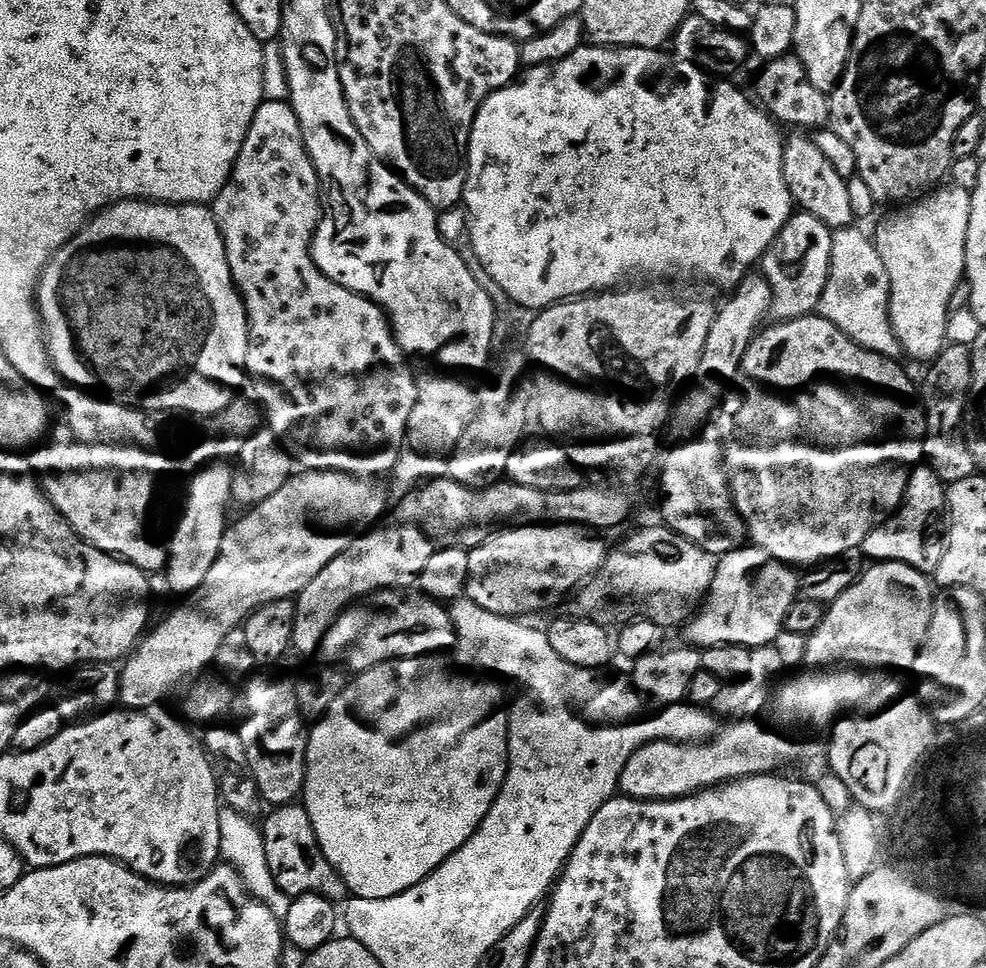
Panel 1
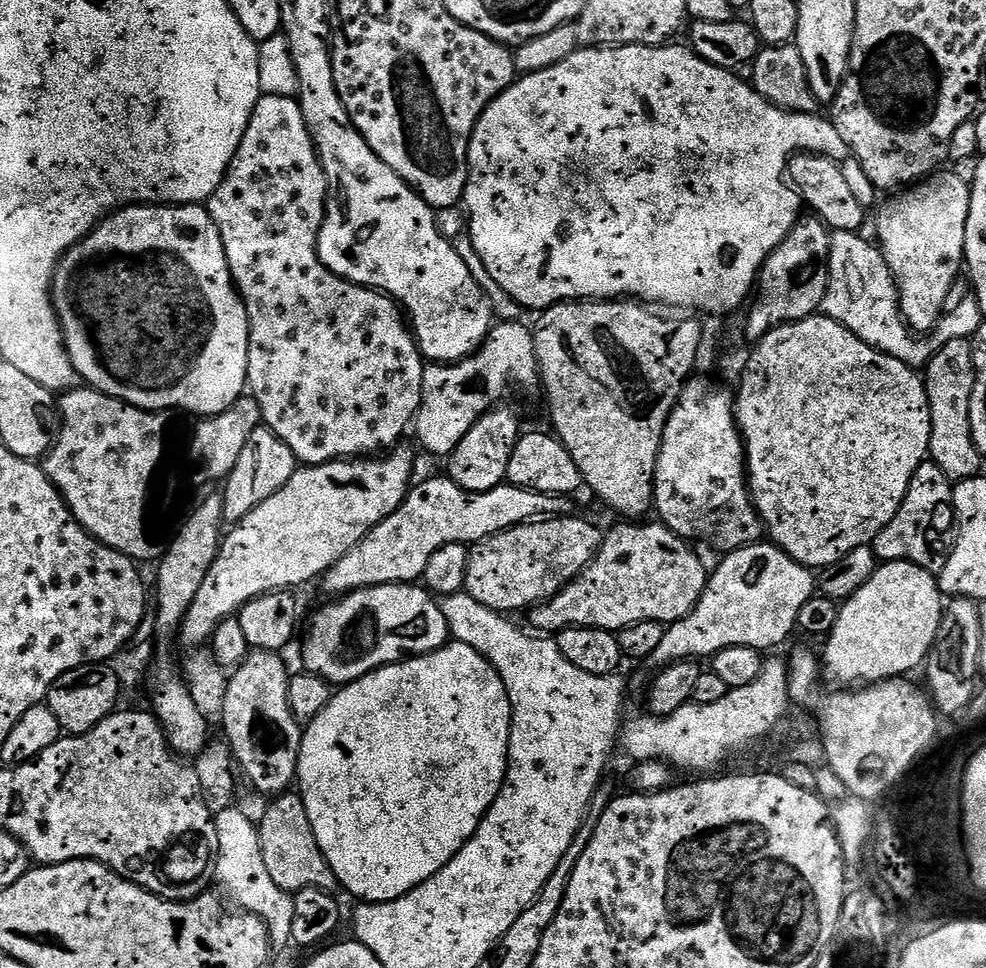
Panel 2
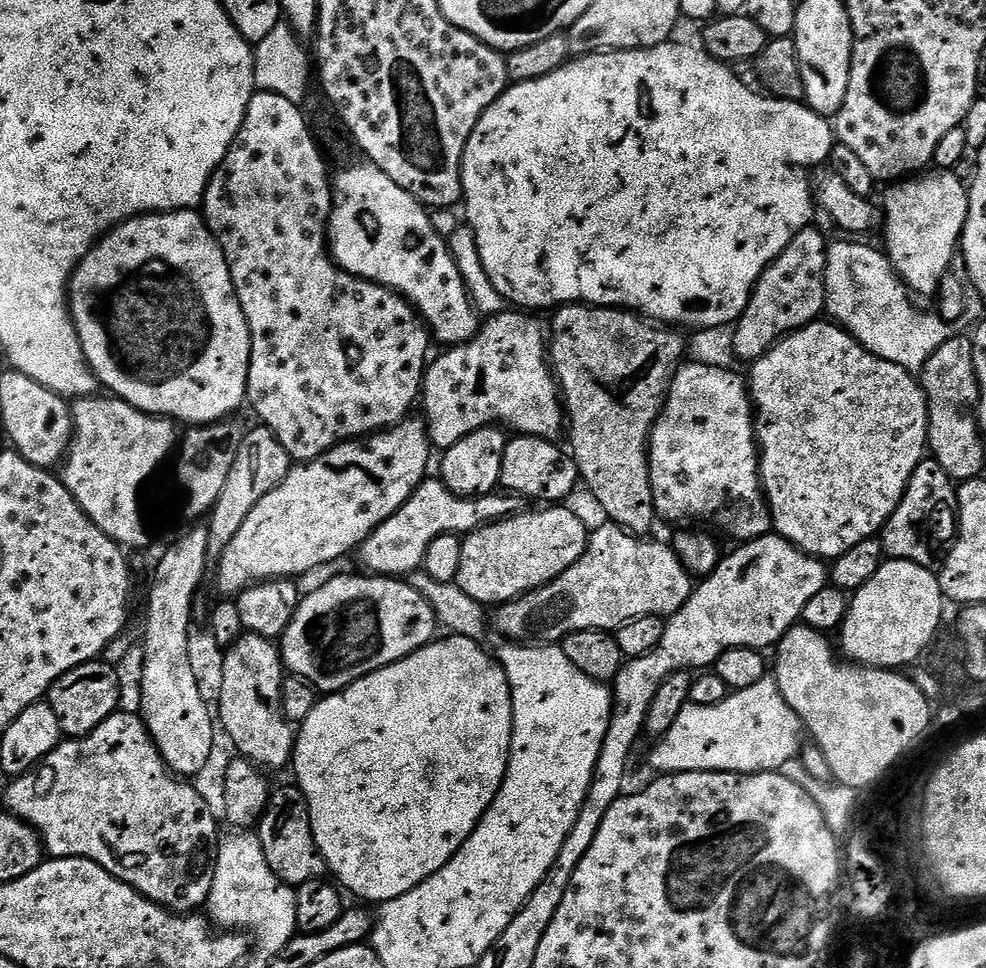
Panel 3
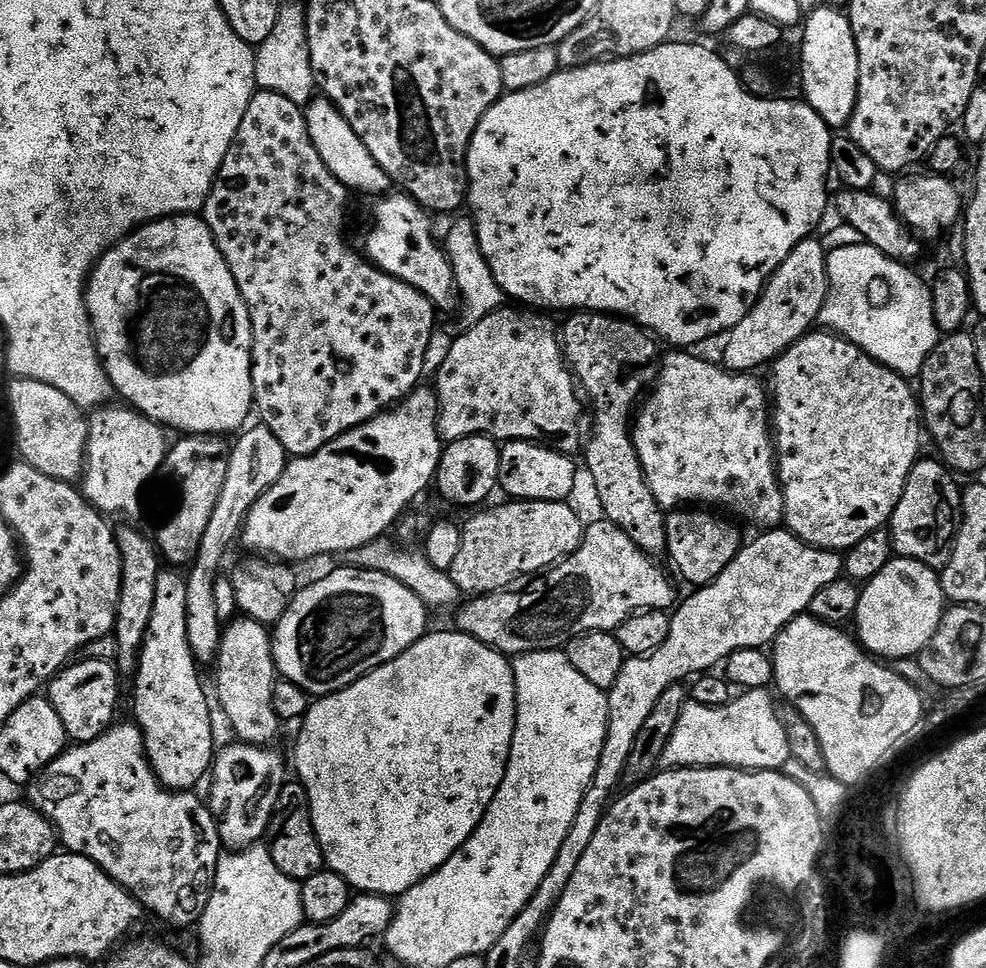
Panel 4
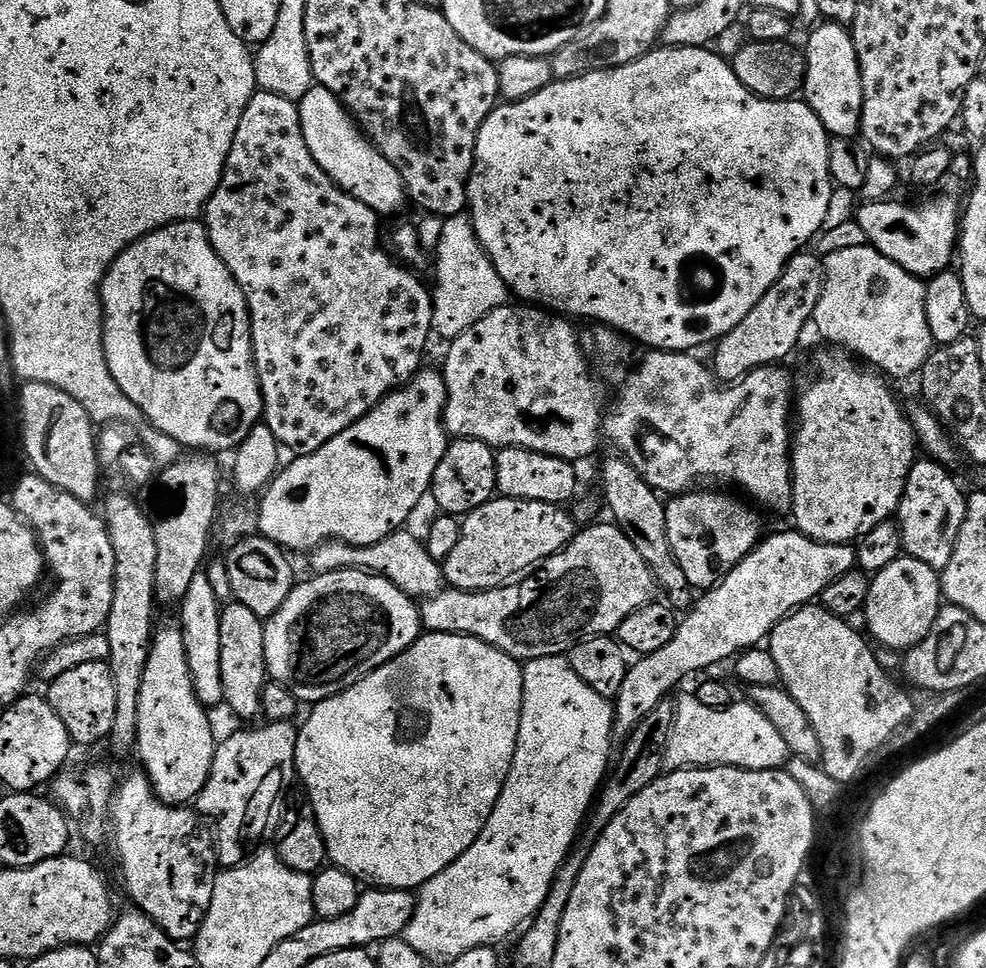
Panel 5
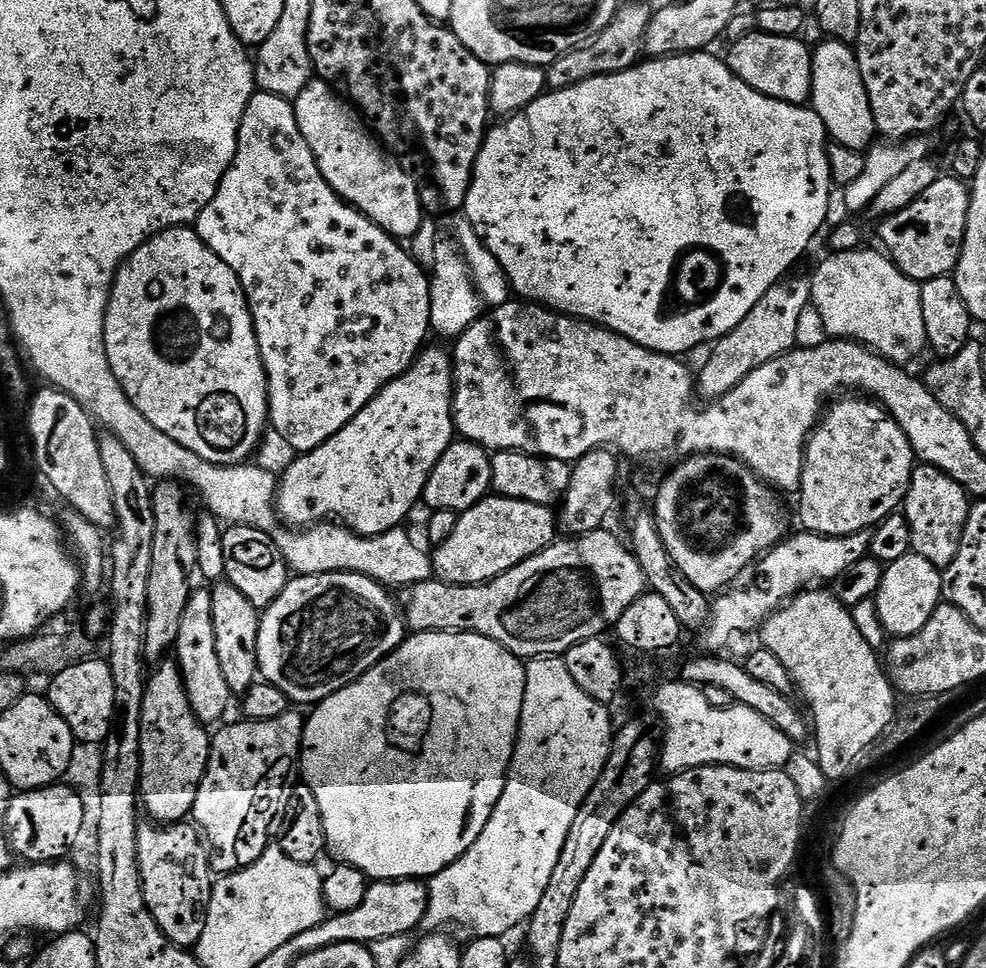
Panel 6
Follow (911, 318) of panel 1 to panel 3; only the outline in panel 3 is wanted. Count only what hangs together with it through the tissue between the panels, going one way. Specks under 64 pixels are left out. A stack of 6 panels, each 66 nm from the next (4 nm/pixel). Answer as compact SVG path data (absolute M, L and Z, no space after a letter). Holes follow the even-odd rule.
M928 170L923 174L913 174L899 182L884 196L882 204L882 228L884 224L884 244L886 255L892 262L900 279L908 286L909 293L917 297L935 297L942 278L949 275L952 259L957 259L962 244L962 233L968 217L968 188L965 181L956 177L952 170Z

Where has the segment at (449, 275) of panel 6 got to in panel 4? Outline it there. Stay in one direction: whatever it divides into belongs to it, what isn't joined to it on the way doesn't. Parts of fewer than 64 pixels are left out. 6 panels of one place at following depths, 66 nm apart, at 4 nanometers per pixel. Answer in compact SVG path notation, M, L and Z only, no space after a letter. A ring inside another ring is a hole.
M447 212L435 213L428 221L428 229L437 242L444 242L444 249L454 270L457 293L460 299L462 298L462 320L464 325L472 327L482 318L488 317L490 313L503 307L506 297L480 252L475 223L471 219L462 218L452 225L452 220L453 217Z

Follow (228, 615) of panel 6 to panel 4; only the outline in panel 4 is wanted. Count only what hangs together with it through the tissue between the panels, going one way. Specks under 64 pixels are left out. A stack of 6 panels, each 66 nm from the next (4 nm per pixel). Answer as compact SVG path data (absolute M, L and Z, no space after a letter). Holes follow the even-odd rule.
M240 614L236 619L229 620L223 625L220 633L220 648L216 652L214 669L216 668L216 696L220 699L220 708L232 727L232 732L241 744L258 744L268 746L272 739L279 734L282 721L274 714L274 686L278 679L274 654L272 653L272 632L248 616Z

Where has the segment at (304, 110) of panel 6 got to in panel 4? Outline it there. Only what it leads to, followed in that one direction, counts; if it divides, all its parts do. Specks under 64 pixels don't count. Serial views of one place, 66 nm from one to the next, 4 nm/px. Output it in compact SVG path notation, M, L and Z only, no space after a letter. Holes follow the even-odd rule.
M327 98L313 99L307 105L304 117L310 130L310 138L318 150L322 162L326 162L330 174L334 174L334 178L341 180L345 188L353 193L369 192L372 198L389 191L390 181L386 170L382 170L382 166L378 166L378 162L374 162L374 154L370 154L370 150L366 150L366 146L362 146L362 138L358 138L358 134L354 134L350 122L346 122L346 118L342 118L342 114L331 100Z

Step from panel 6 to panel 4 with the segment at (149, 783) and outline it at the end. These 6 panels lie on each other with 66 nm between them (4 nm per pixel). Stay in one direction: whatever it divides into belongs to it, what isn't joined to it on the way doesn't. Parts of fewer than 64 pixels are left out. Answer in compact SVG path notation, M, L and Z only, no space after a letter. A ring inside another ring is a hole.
M161 570L158 574L158 586L154 590L154 610L150 614L150 626L146 630L144 644L140 647L140 659L136 661L136 685L132 688L132 708L136 711L134 723L144 736L144 751L148 753L148 760L160 783L173 790L195 789L195 784L203 776L205 779L209 775L214 763L214 753L218 748L218 743L212 737L212 708L208 705L208 696L204 693L203 682L200 681L202 668L186 634L187 585L183 571Z

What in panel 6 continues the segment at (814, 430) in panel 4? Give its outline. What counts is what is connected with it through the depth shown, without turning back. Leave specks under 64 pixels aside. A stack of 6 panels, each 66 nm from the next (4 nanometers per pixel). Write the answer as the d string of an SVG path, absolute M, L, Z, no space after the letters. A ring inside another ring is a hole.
M868 398L859 399L837 399L823 413L816 431L808 438L798 493L803 531L817 532L820 536L849 536L855 532L867 532L897 511L908 494L914 457L902 426L898 426L883 404Z

